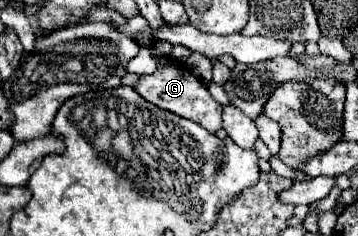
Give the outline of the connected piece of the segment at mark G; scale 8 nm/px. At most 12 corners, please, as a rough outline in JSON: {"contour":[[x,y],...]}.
{"contour":[[169,58],[135,90],[147,102],[221,128],[223,106],[189,68]]}

